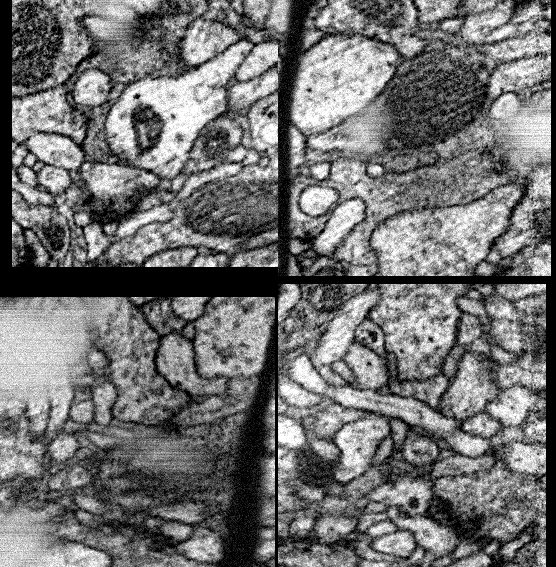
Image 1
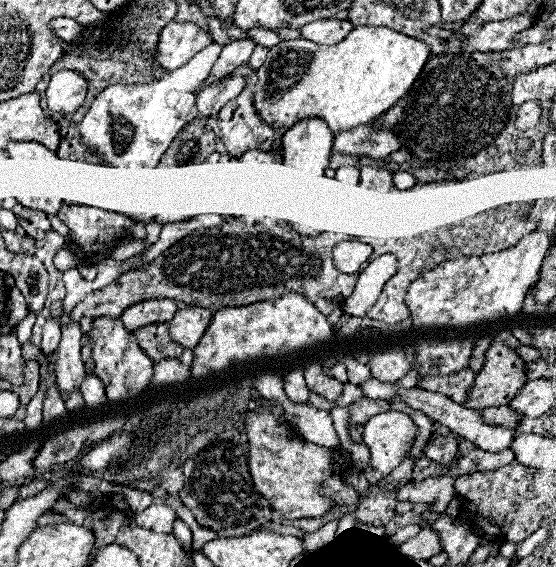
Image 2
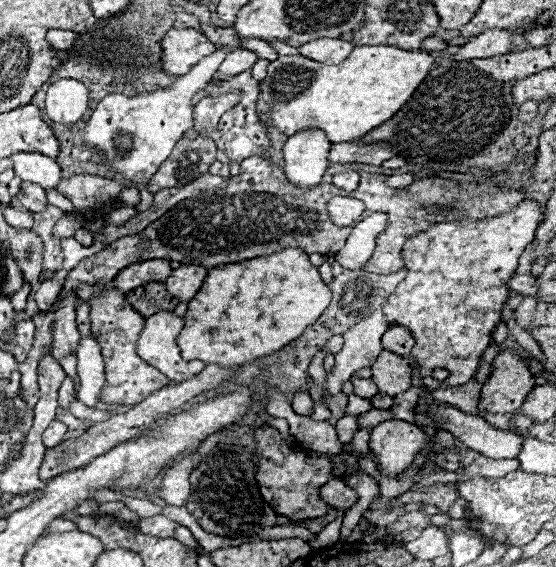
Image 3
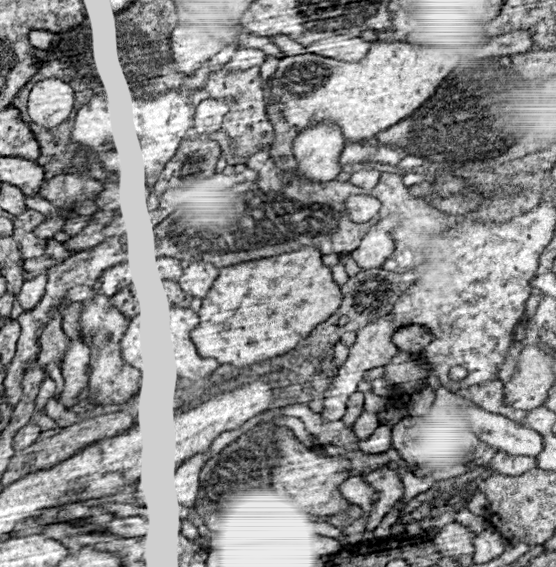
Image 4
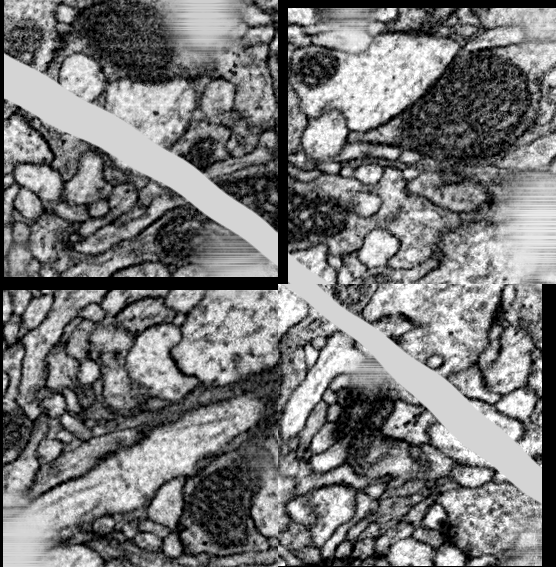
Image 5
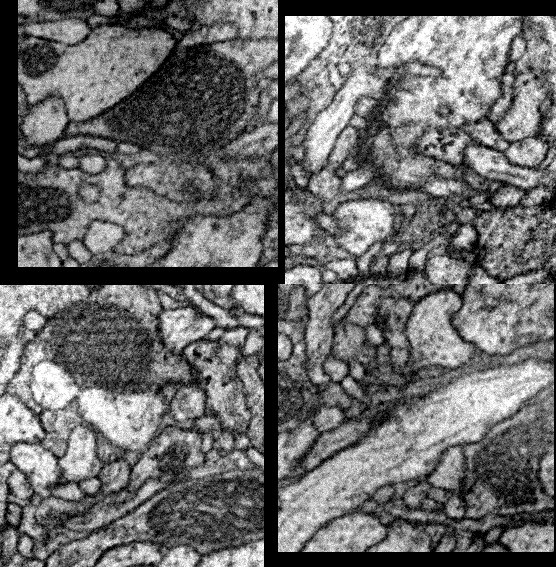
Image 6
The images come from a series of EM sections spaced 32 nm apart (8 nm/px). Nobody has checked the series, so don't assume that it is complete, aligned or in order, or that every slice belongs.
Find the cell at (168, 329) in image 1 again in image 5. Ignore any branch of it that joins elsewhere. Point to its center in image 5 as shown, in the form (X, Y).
(139, 315)

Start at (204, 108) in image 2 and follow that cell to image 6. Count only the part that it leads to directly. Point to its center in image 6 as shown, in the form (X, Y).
(190, 405)

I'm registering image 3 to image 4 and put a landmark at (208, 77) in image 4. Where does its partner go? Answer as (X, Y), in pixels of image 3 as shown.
(205, 77)

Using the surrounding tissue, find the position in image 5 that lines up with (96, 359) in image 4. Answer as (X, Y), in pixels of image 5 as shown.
(104, 376)

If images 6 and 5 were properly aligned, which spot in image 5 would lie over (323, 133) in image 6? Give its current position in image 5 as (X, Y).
(295, 410)

